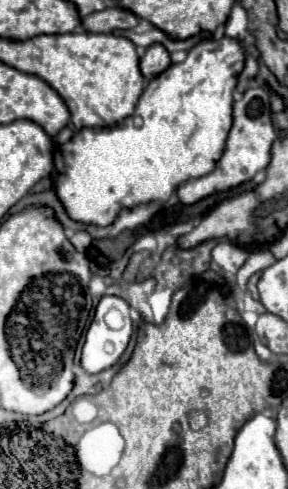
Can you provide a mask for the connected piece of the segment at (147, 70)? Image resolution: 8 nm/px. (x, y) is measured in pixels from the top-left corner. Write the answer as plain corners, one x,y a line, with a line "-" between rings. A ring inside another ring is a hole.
156,43
156,45
150,45
148,51
146,51
146,55
142,57
140,71
150,81
150,79
158,77
162,71
166,71
170,67
170,63
172,63
170,61
170,53
162,45

